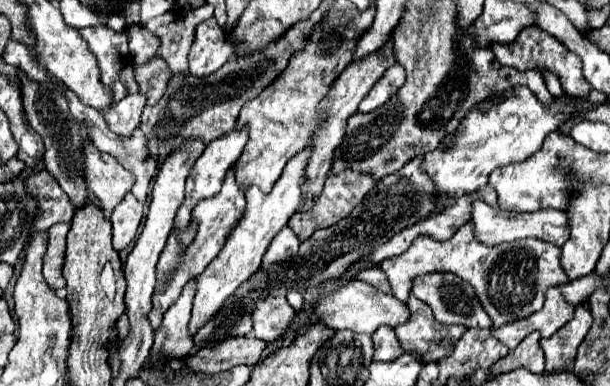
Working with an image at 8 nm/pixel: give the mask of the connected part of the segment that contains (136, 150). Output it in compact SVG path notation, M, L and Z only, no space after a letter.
M60 85L60 87L66 91L68 103L70 103L70 113L72 113L78 121L84 121L84 123L88 125L88 129L90 129L90 137L92 137L92 141L94 141L94 147L98 147L98 151L108 153L108 155L112 155L114 159L118 159L118 163L134 175L136 183L134 183L134 187L132 187L132 195L134 195L140 203L146 203L148 193L150 193L150 183L152 183L152 179L154 179L154 171L156 171L156 167L158 167L158 157L152 157L152 155L148 153L148 141L146 141L144 133L142 133L140 129L136 129L134 135L132 135L130 139L122 139L120 135L114 135L114 133L106 127L104 117L102 117L100 111L94 111L92 107L86 107L86 105L84 105L84 103L82 103L72 91L68 91L64 85Z

